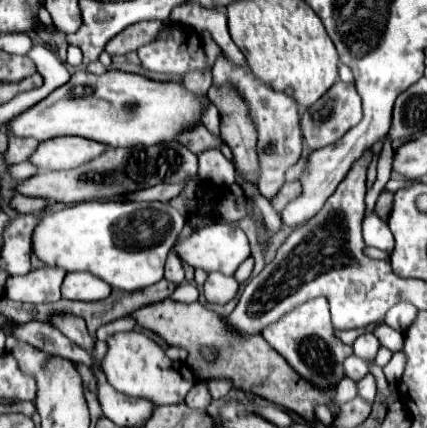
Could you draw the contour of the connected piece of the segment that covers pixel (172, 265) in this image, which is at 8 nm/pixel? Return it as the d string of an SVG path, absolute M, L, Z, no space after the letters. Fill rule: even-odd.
M171 253L167 257L167 263L165 263L165 279L167 281L173 281L173 283L181 283L185 279L185 271L183 271L183 265L179 261L179 257L175 253Z

